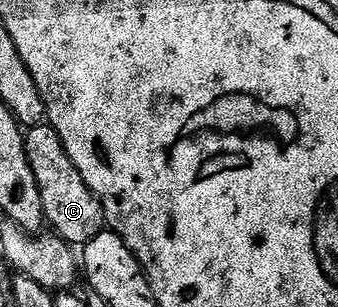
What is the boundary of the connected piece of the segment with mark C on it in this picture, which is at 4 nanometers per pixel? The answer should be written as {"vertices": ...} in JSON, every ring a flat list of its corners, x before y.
{"vertices":[[42,123,32,126,24,136,27,161,35,173,48,228,74,247,84,247,88,241,95,239,95,235,106,232,107,222,101,199,94,195,91,187,87,187,83,175,79,175,79,167,71,163,65,144,55,130,48,123]]}

